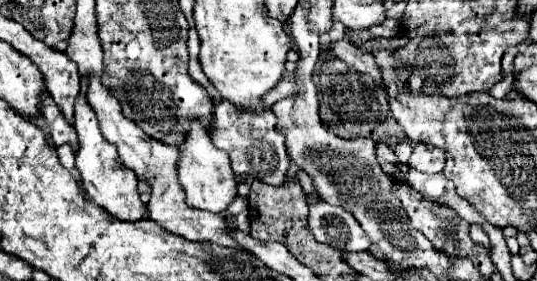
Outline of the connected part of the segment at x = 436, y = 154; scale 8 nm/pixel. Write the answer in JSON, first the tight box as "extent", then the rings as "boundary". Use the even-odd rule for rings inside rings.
{"extent":[409,146,445,174],"boundary":[[[417,146],[413,148],[413,154],[409,158],[409,166],[427,174],[437,174],[443,170],[445,166],[445,154],[441,154],[441,150],[437,150],[435,146]]]}

